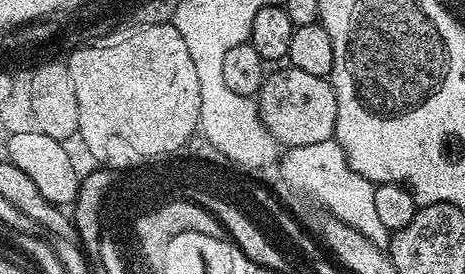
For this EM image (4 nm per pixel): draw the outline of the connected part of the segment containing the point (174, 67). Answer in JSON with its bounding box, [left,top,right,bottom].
[68,22,198,166]

